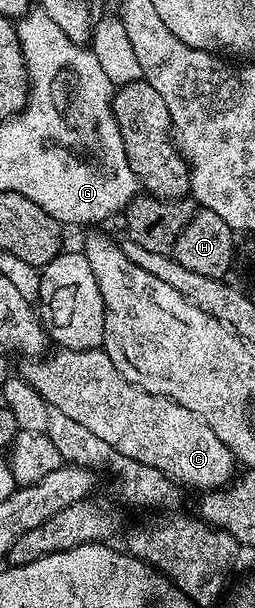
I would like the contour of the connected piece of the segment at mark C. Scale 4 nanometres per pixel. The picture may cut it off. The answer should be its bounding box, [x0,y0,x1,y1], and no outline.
[18,347,238,490]

